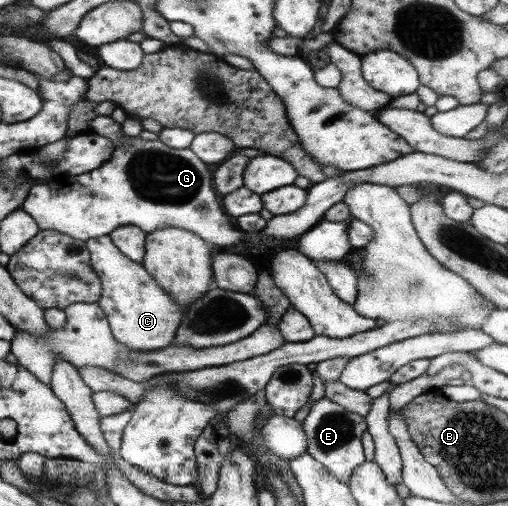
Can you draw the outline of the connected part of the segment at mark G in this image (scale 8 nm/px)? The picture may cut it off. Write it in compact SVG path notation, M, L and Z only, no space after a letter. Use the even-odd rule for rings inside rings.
M140 136L122 138L120 144L114 147L109 161L92 172L72 177L62 176L33 185L21 207L36 220L41 230L52 229L82 241L109 235L114 229L124 225L136 225L146 234L152 230L176 226L196 233L216 251L238 243L262 240L262 233L260 237L256 237L259 232L236 229L228 221L222 208L213 184L212 171L190 148L174 149L160 140L146 140Z

